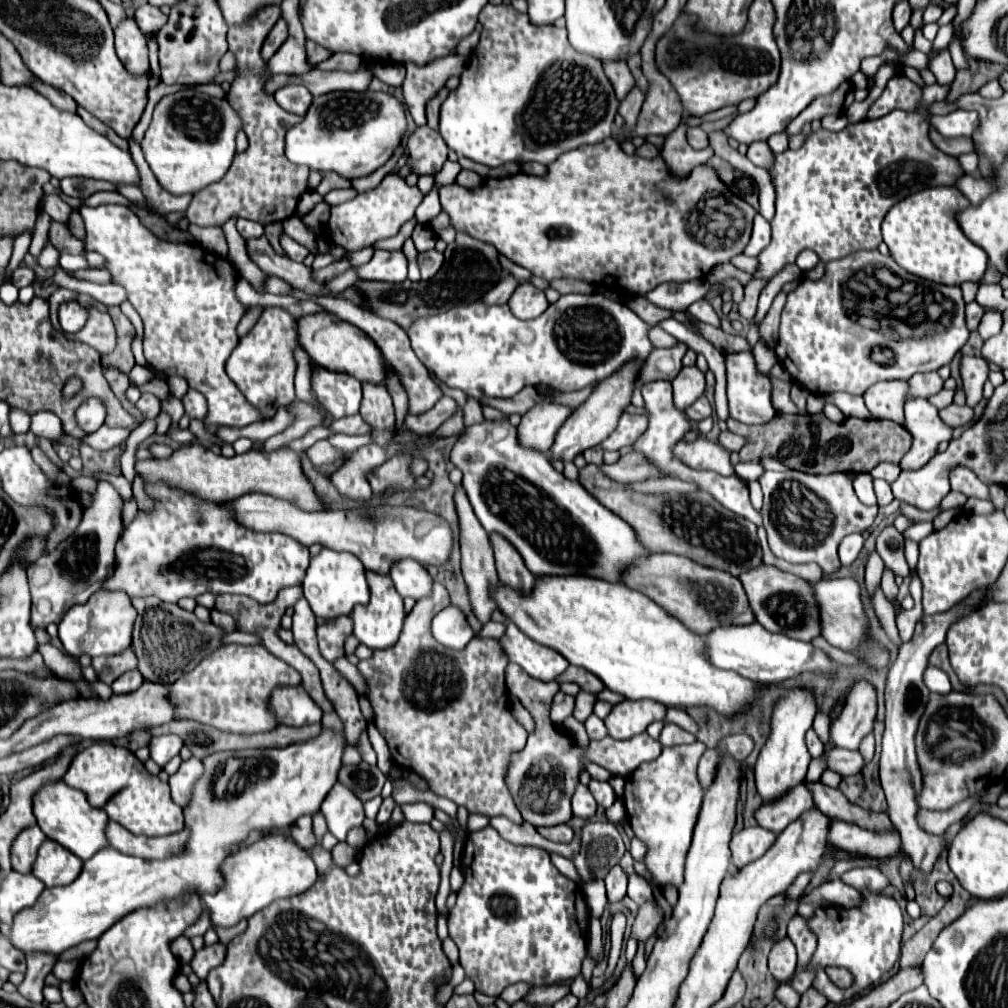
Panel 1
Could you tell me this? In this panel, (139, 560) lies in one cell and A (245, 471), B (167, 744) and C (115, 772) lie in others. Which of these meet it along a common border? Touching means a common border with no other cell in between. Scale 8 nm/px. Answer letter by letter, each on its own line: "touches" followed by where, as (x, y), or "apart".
A: touches (187, 491)
B: apart
C: apart

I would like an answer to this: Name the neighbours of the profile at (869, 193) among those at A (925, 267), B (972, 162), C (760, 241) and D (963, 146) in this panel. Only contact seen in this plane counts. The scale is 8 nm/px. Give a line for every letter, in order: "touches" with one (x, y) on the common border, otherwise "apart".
A: touches (905, 198)
B: touches (960, 165)
C: touches (768, 243)
D: touches (938, 147)

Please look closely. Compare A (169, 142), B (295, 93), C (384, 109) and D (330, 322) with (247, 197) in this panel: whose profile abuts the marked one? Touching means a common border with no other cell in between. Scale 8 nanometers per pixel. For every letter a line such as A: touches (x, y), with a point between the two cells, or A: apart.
A: touches (218, 179)
B: touches (283, 108)
C: touches (284, 147)
D: apart

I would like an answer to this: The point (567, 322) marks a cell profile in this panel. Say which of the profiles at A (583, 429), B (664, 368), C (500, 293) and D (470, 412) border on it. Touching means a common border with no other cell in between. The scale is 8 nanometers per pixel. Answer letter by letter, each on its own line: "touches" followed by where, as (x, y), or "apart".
A: touches (619, 370)
B: touches (647, 356)
C: touches (493, 304)
D: touches (473, 397)

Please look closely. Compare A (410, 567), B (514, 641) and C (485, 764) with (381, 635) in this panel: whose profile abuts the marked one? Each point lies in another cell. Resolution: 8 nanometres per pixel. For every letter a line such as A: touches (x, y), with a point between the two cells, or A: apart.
A: touches (394, 587)
B: apart
C: touches (397, 640)

